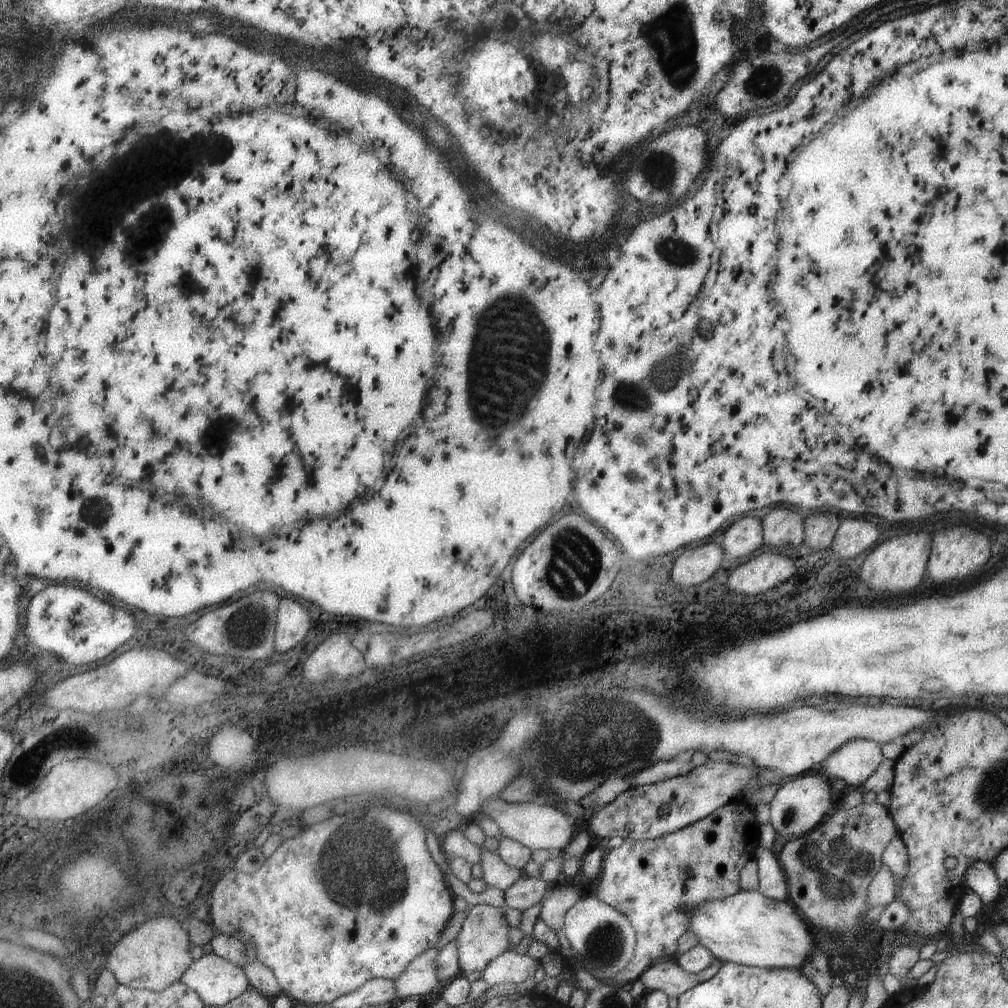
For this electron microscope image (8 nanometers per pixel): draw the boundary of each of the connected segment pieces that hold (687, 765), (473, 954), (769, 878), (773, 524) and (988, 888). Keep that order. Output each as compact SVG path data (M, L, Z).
M677 760L660 761L652 764L650 768L642 768L636 772L636 776L628 776L626 779L630 782L630 788L638 788L649 784L656 784L663 780L674 778L675 776L684 775L693 769L691 761L683 762Z
M487 903L473 907L464 930L457 939L457 942L460 942L463 974L468 975L478 971L483 973L494 960L498 960L500 956L504 956L505 952L514 948L510 942L510 930L513 927L508 923L506 908L506 906L500 908Z
M758 845L755 858L759 864L759 891L777 901L789 900L787 875L780 861L768 848Z
M774 508L764 516L764 544L778 550L784 546L800 546L805 539L804 520L798 512L788 508Z
M974 862L967 868L966 885L985 903L990 900L996 900L1001 897L1001 883L996 877L994 868L986 862Z

